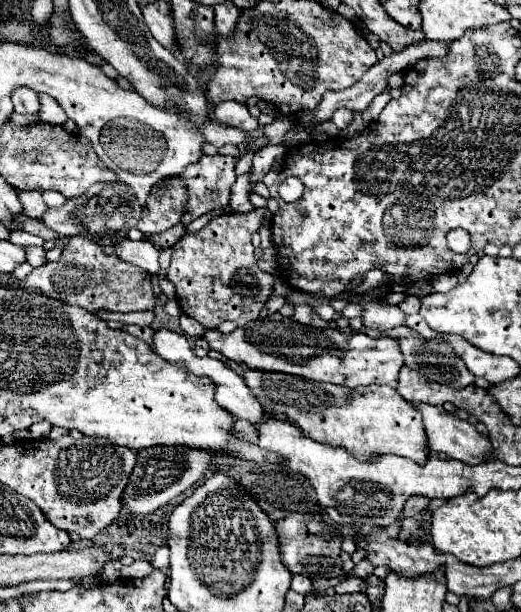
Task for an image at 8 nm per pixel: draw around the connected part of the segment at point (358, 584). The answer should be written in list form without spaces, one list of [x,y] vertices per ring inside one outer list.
[[[349,575],[349,577],[343,577],[337,585],[335,585],[335,591],[337,593],[365,593],[365,579],[363,577],[355,577],[355,575]]]

